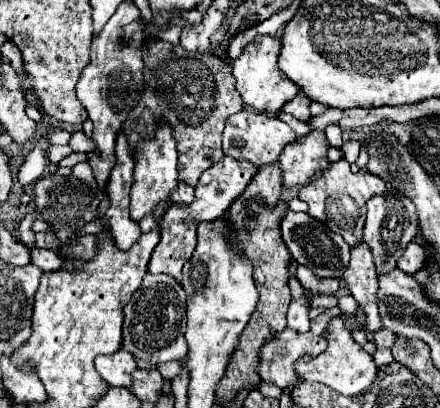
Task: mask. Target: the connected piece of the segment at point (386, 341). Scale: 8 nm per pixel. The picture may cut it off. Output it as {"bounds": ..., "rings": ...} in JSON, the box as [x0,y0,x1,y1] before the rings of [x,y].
{"bounds":[376,329,396,349],"rings":[[[382,329],[376,335],[376,347],[388,347],[388,349],[392,349],[394,341],[396,341],[396,335],[392,331],[388,331],[388,329]]]}

